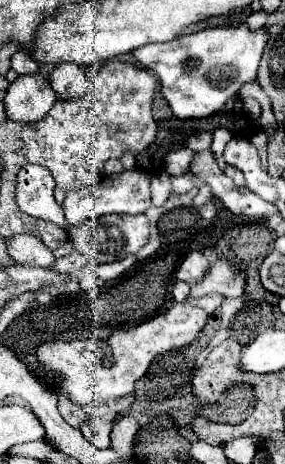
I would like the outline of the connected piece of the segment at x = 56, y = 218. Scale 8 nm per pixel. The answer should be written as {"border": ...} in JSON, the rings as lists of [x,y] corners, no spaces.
{"border":[[[26,165],[18,173],[16,185],[16,201],[18,207],[32,215],[46,221],[56,223],[58,227],[66,227],[66,217],[62,207],[54,201],[54,179],[50,171],[38,165]]]}

